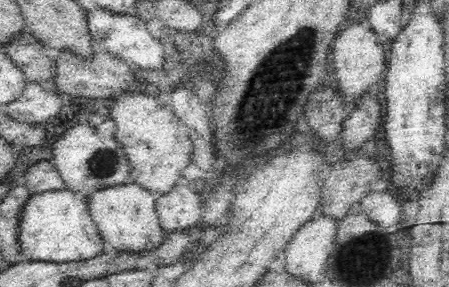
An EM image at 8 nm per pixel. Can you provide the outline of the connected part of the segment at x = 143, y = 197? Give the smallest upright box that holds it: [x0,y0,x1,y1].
[87,183,167,254]

